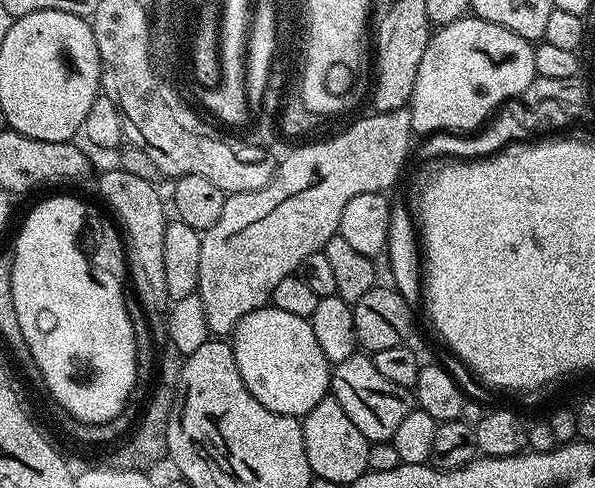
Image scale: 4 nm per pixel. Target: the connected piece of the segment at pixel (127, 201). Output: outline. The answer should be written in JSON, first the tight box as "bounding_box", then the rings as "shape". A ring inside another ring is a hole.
{"bounding_box":[98,169,172,314],"shape":[[[124,169],[108,170],[98,178],[100,178],[98,193],[106,200],[107,207],[105,208],[112,214],[124,238],[128,281],[129,284],[134,284],[133,296],[146,308],[147,314],[165,314],[172,304],[168,295],[168,286],[164,280],[164,231],[168,224],[167,202],[166,205],[162,202],[157,189],[159,186],[155,182],[140,179],[139,176],[132,175]]]}

